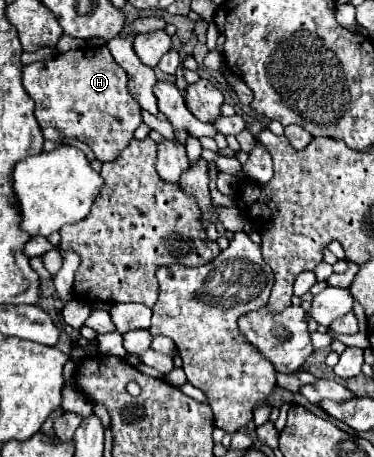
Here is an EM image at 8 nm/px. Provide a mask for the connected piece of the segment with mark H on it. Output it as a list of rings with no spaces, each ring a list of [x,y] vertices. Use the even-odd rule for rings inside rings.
[[[105,46],[101,48],[81,48],[57,54],[57,58],[33,62],[23,66],[23,86],[27,94],[35,100],[35,118],[41,126],[43,138],[53,144],[61,144],[65,138],[77,138],[85,142],[97,156],[99,162],[113,162],[133,140],[133,132],[141,124],[139,104],[127,94],[127,74],[111,58]]]

